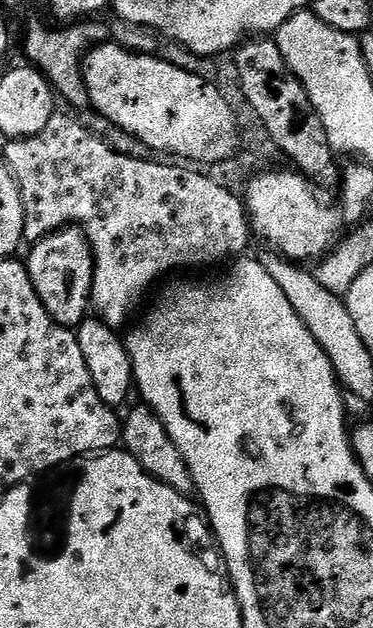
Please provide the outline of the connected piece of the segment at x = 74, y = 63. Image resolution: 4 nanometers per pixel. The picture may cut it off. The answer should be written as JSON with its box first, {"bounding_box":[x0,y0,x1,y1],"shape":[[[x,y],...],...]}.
{"bounding_box":[24,20,113,109],"shape":[[[76,20],[71,24],[60,24],[60,27],[47,26],[44,22],[32,22],[24,34],[24,54],[29,63],[50,81],[55,93],[65,98],[71,109],[89,109],[88,89],[84,83],[84,60],[88,51],[101,44],[113,41],[112,30],[100,20]]]}

